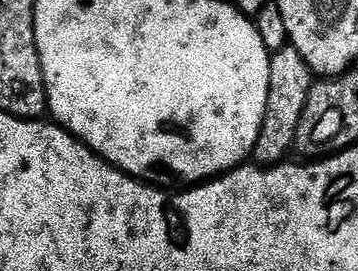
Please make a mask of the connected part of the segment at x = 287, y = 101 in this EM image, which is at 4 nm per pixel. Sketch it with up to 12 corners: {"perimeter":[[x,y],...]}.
{"perimeter":[[295,47],[273,52],[253,162],[277,165],[298,140],[316,76]]}

